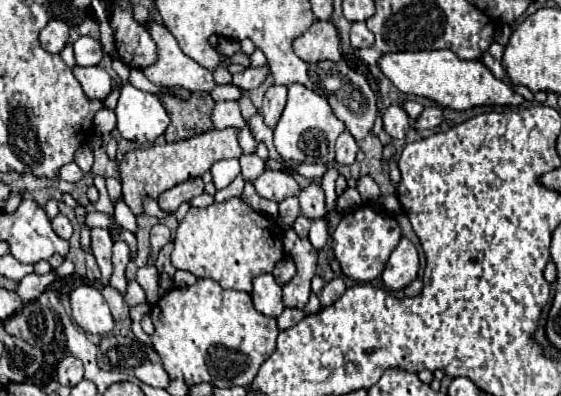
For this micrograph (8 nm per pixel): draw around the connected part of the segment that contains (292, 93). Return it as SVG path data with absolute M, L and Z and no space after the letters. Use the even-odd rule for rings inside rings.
M291 84L287 92L287 106L275 126L275 148L285 162L327 164L335 160L335 140L345 130L345 124L331 114L327 100L305 86Z

